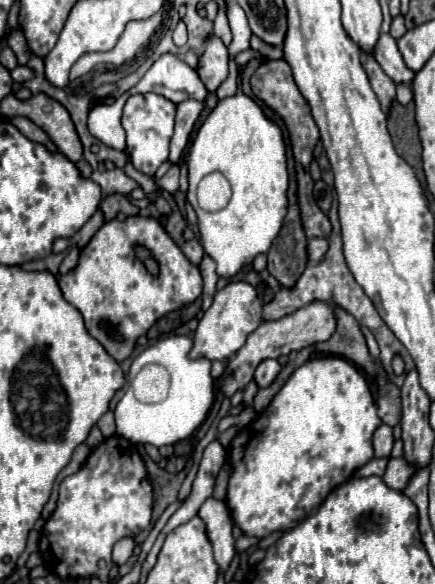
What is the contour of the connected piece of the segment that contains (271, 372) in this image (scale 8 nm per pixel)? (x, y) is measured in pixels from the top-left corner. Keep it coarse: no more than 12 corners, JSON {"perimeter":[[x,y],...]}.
{"perimeter":[[264,360],[256,368],[254,380],[260,388],[276,380],[280,364]]}

